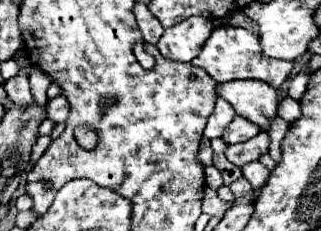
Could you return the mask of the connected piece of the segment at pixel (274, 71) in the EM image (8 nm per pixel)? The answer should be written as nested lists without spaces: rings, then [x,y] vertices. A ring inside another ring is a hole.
[[[215,27],[209,39],[199,49],[199,55],[191,63],[205,69],[217,83],[227,83],[235,79],[259,79],[267,81],[273,87],[281,87],[281,83],[293,69],[291,61],[279,61],[259,55],[259,41],[255,41],[255,33],[241,27]]]

